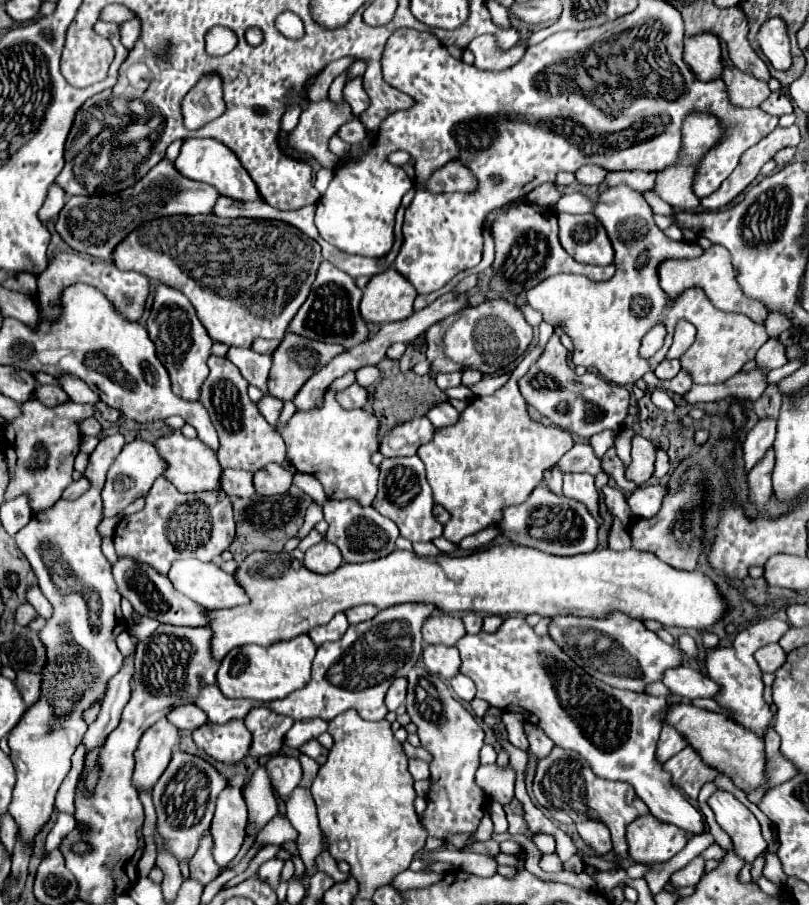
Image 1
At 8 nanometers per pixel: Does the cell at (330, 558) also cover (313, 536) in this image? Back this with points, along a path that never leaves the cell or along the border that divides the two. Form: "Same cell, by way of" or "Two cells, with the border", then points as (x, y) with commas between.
Two cells, with the border (305, 552), (308, 551), (310, 547), (317, 545), (318, 543), (320, 543), (320, 541), (323, 541), (324, 539)

